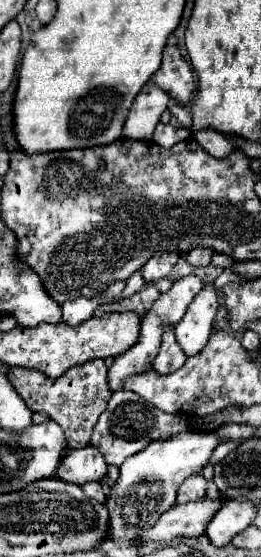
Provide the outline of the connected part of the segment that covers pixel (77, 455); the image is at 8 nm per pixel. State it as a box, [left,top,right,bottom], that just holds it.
[59,444,107,484]

